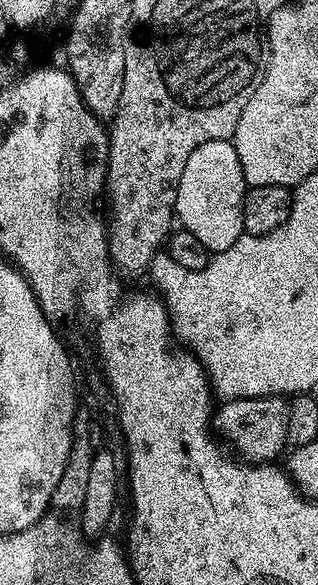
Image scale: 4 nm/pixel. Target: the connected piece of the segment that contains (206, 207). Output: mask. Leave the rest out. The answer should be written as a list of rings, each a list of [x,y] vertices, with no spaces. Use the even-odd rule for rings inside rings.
[[[232,140],[206,142],[186,158],[186,170],[176,191],[175,215],[182,223],[183,231],[194,234],[198,242],[215,254],[234,246],[240,236],[245,235],[242,226],[242,206],[244,205],[244,171]]]

